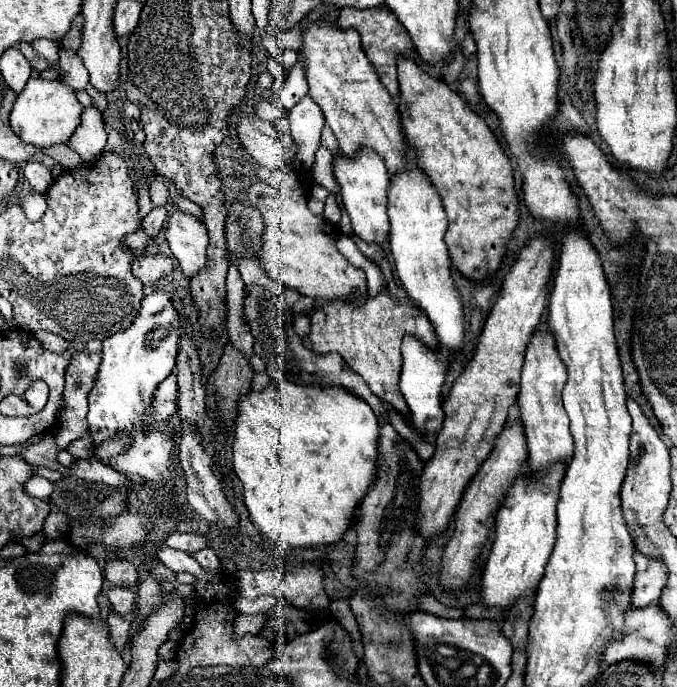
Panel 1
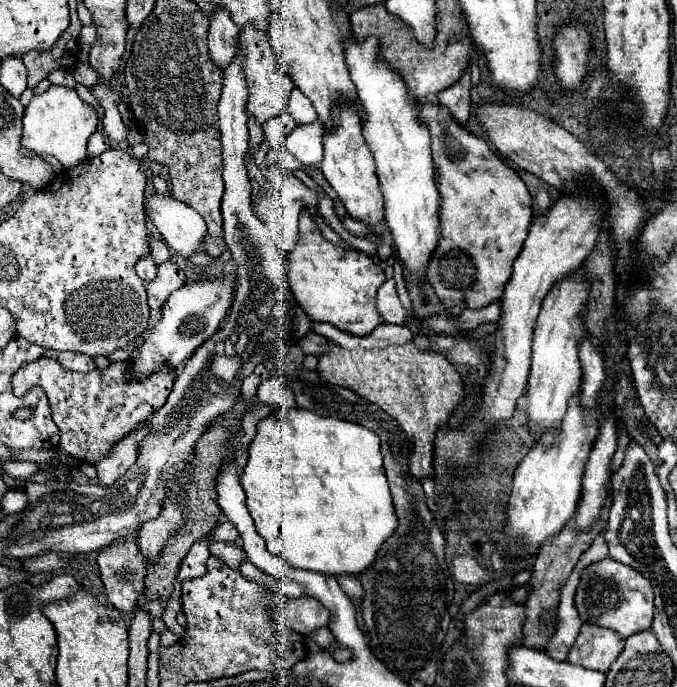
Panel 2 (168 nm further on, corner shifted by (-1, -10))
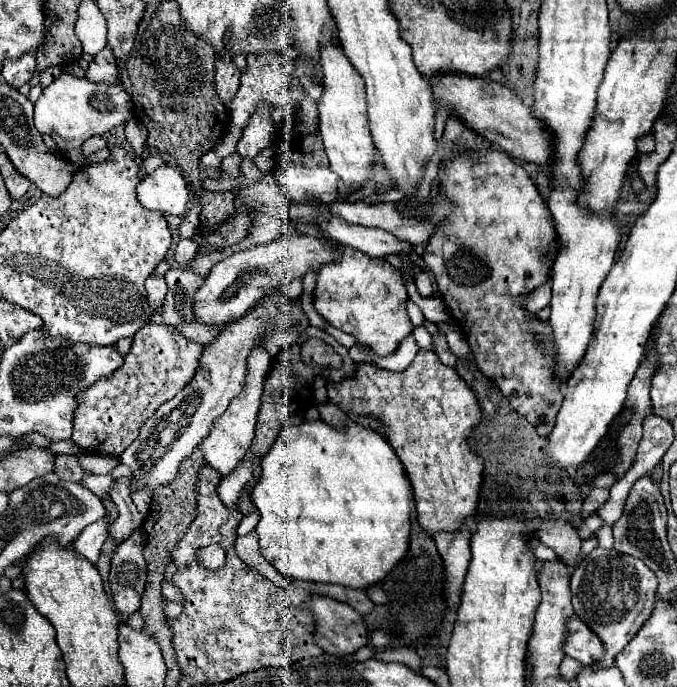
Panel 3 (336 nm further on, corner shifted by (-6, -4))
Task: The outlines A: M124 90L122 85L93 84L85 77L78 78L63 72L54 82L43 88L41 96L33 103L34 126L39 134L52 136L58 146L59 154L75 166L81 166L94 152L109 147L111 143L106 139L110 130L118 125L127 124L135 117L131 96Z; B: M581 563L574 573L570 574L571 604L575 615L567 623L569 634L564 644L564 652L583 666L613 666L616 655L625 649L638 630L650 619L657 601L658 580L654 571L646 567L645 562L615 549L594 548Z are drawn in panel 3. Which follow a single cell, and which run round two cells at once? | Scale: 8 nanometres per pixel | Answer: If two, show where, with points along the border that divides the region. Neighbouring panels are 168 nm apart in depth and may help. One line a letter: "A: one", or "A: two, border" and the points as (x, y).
A: two, border (106, 136), (104, 134), (91, 136), (82, 145), (81, 153), (85, 160)
B: two, border (575, 616), (581, 619), (593, 631), (605, 648), (605, 653), (593, 665)

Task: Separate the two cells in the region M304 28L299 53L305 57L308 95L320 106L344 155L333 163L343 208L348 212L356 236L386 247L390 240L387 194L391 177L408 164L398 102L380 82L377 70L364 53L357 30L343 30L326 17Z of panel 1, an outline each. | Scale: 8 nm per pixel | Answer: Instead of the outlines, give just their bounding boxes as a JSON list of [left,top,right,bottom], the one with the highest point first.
[[299,17,408,177],[333,150,391,246]]

